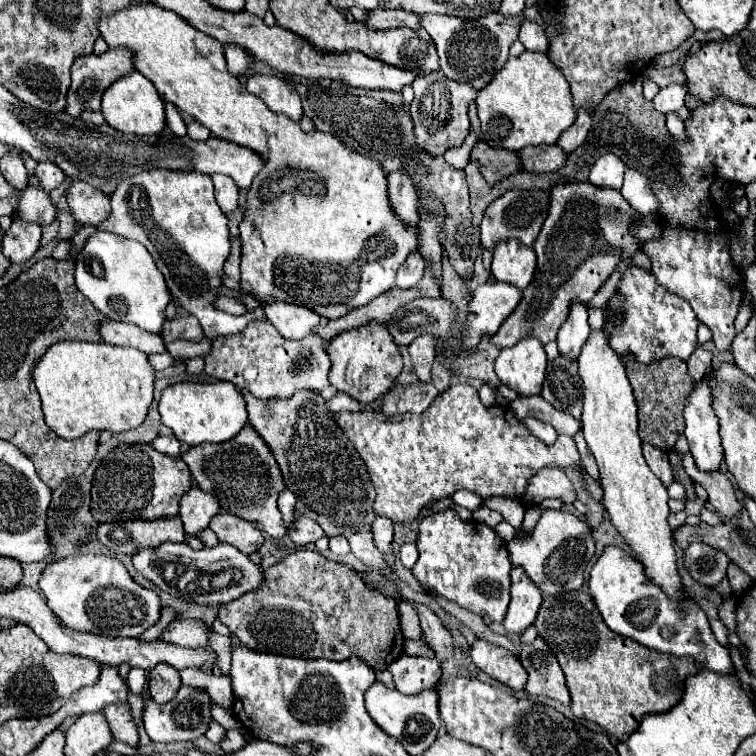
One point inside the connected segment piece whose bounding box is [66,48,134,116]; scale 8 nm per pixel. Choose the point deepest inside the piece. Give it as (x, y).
(91, 75)

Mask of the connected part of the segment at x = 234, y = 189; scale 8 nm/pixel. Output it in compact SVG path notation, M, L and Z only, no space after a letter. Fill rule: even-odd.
M212 176L214 190L216 190L216 202L222 208L222 212L232 212L238 208L238 186L228 176Z

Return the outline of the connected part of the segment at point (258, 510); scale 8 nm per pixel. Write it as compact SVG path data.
M246 424L228 442L192 446L182 460L190 466L194 482L204 492L214 492L218 496L222 512L230 512L248 522L260 524L262 530L272 538L282 538L286 534L282 514L276 506L276 498L284 490L284 480L270 448L250 424Z

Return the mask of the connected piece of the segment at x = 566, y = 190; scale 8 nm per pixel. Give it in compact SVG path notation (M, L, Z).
M562 182L552 188L550 192L550 210L548 218L534 242L534 252L538 258L536 274L530 286L524 290L524 296L518 304L518 308L508 316L508 320L500 326L500 330L492 336L492 342L498 348L514 346L526 336L538 338L542 344L548 344L550 340L556 340L556 334L562 326L562 322L570 314L570 306L574 300L588 304L592 296L598 292L598 288L610 278L614 268L622 262L634 256L642 246L638 238L632 234L634 222L638 222L642 216L622 198L620 190L614 188L598 188L590 182Z

